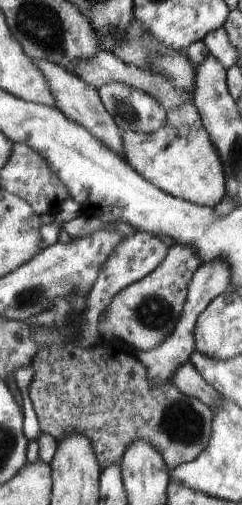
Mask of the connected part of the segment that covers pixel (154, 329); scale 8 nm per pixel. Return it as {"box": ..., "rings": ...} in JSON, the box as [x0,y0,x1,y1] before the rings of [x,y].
{"box":[100,244,200,352],"rings":[[[180,244],[170,246],[166,257],[150,275],[125,287],[112,298],[105,309],[105,319],[100,322],[103,341],[114,345],[114,340],[122,340],[138,352],[161,344],[174,331],[187,300],[189,281],[200,266],[200,258],[191,248]]]}

